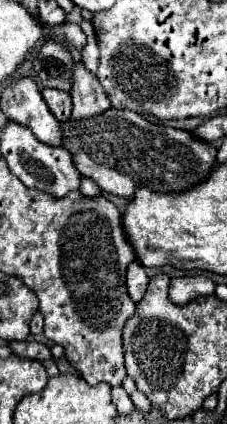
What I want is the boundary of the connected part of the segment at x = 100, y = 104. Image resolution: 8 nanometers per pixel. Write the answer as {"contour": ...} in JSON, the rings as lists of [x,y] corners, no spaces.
{"contour":[[[68,47],[74,55],[76,61],[76,69],[74,69],[74,81],[72,81],[72,101],[74,101],[74,109],[72,109],[72,123],[76,123],[76,119],[90,119],[92,115],[100,115],[102,111],[108,111],[110,101],[100,85],[100,81],[82,65],[80,61],[80,51],[76,51],[74,47]]]}

